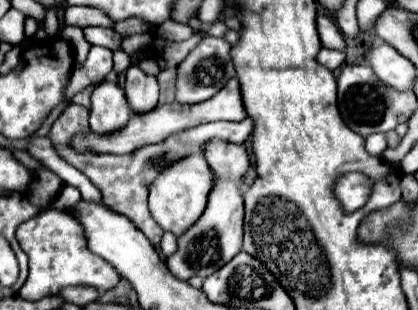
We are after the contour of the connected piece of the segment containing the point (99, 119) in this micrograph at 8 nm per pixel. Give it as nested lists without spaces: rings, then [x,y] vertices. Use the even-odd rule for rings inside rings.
[[[104,80],[96,84],[90,102],[90,128],[98,134],[106,134],[118,126],[124,126],[130,118],[128,100],[116,82]]]

